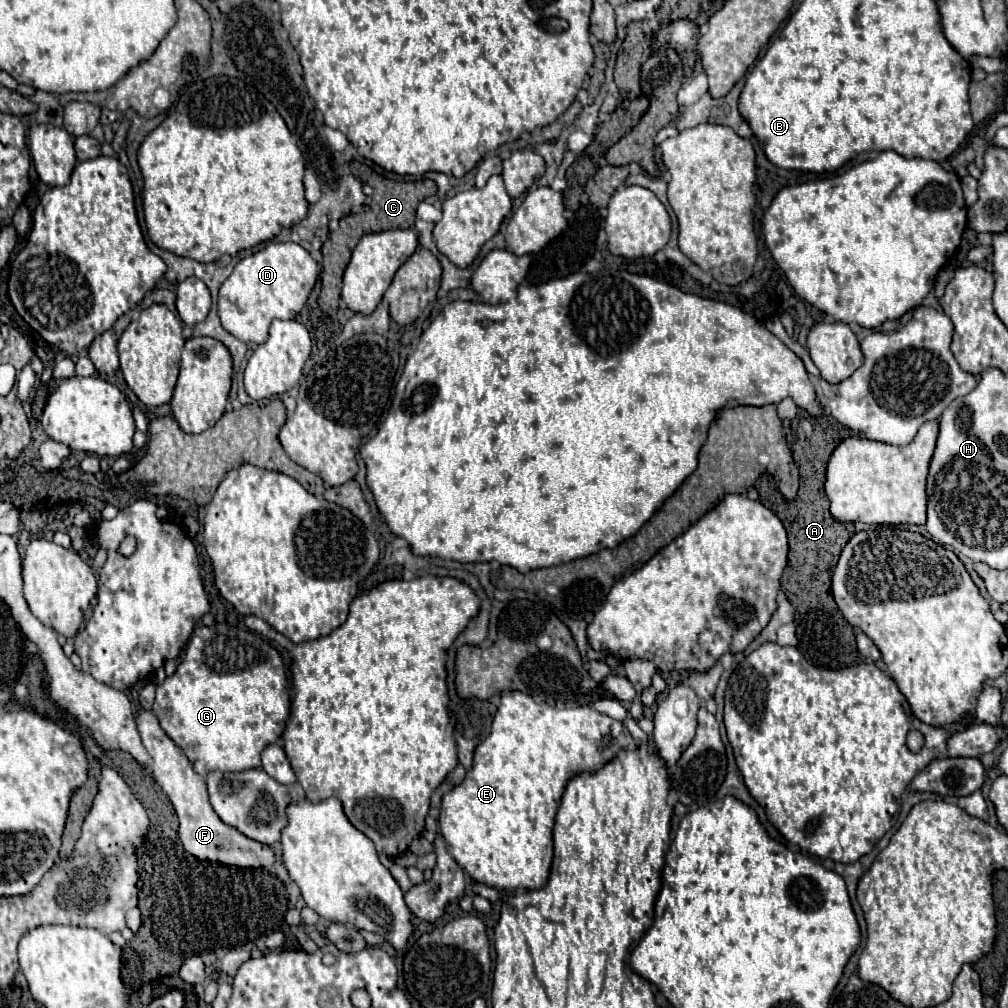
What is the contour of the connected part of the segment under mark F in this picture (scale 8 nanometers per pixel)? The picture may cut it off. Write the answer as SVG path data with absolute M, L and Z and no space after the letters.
M140 709L136 715L136 725L140 731L142 743L152 757L152 775L154 775L156 783L162 787L162 791L168 795L168 799L174 803L174 809L176 809L176 815L180 821L178 835L180 835L184 849L198 859L220 861L220 863L232 865L232 867L272 865L276 859L274 849L244 837L242 833L238 833L236 829L232 829L220 821L220 817L214 813L214 809L208 801L206 779L200 777L192 769L192 765L188 763L188 759L180 751L180 747L176 747L176 743L172 743L172 739L164 733L164 729L160 727L160 721L156 719L156 713L152 709Z

